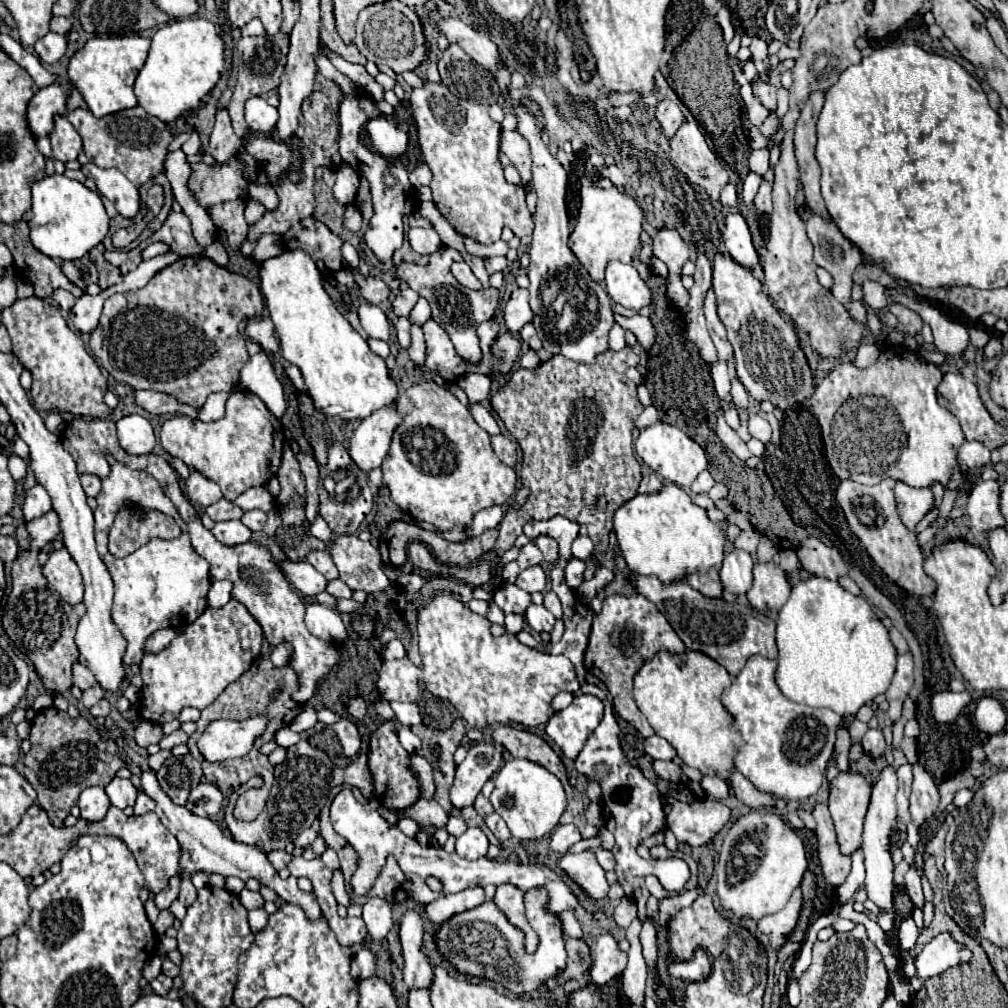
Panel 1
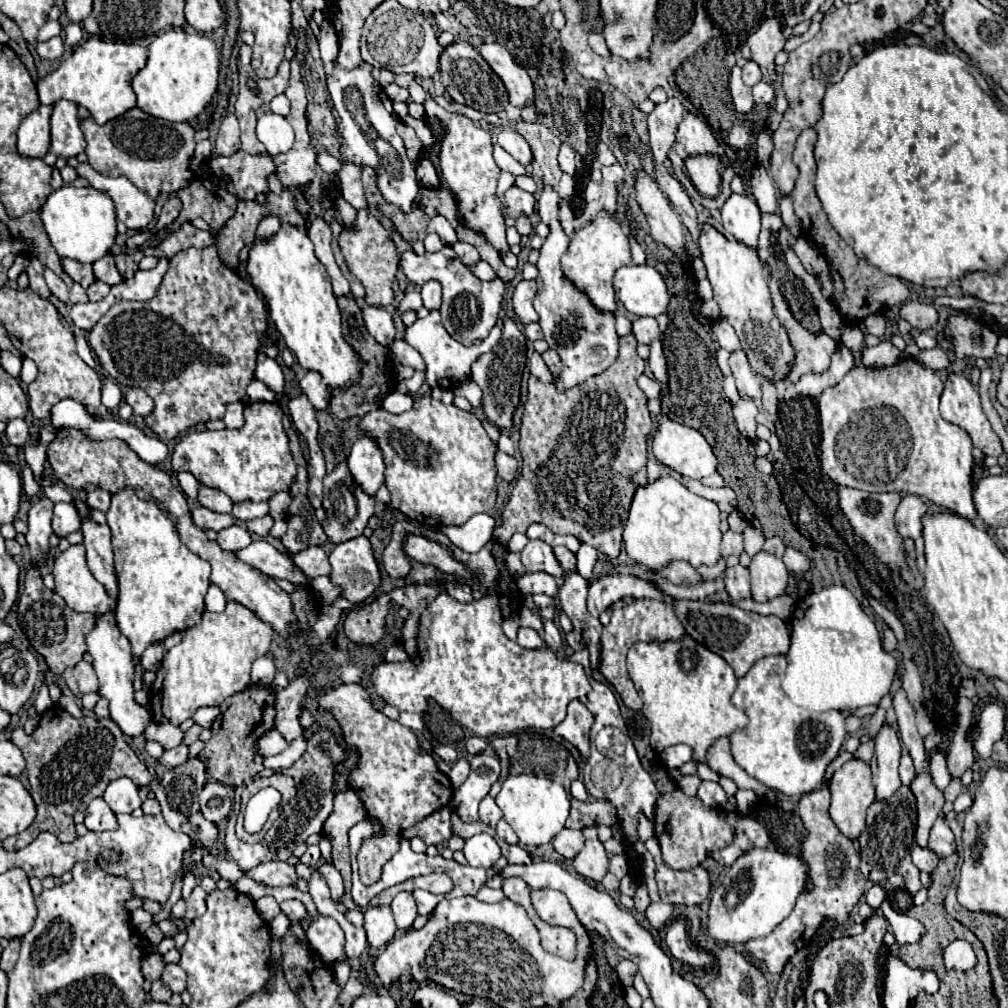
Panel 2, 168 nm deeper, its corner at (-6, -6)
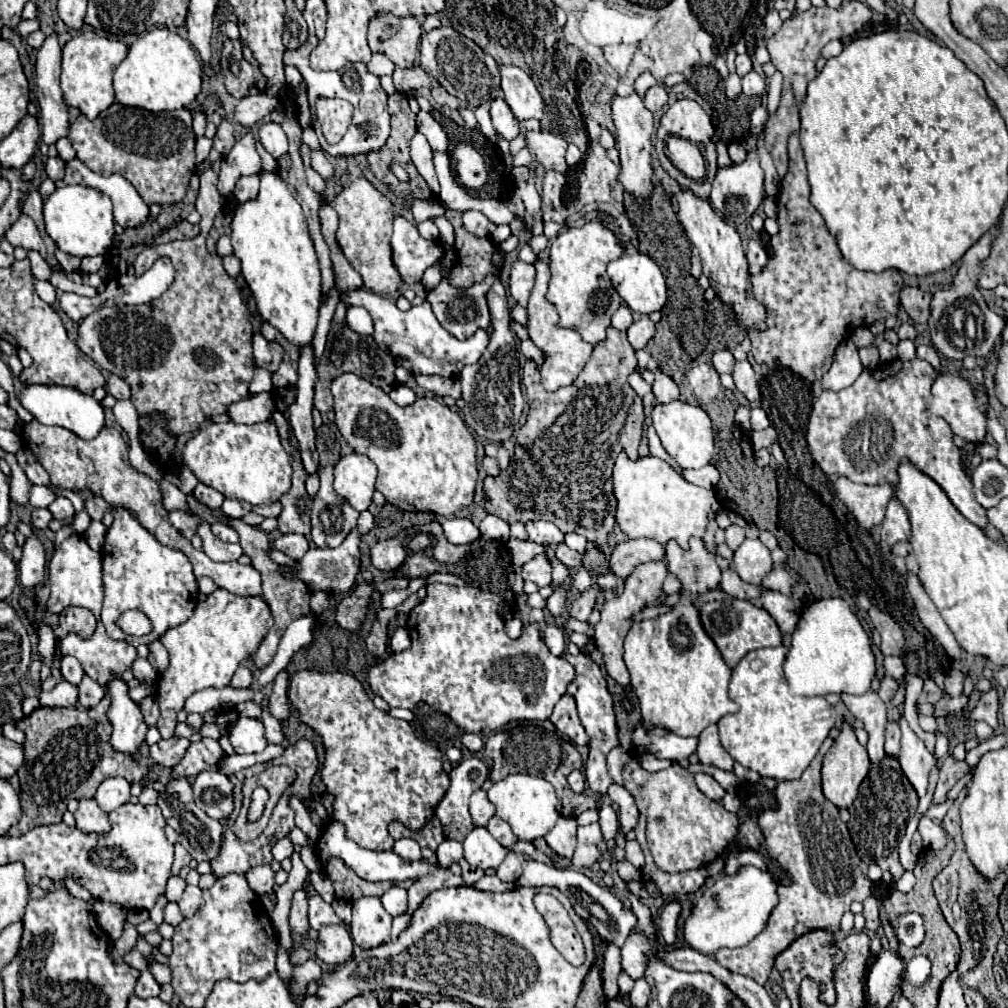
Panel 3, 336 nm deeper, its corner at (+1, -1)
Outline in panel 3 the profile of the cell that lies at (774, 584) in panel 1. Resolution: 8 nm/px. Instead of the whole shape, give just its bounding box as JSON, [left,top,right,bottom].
[734,539,772,587]

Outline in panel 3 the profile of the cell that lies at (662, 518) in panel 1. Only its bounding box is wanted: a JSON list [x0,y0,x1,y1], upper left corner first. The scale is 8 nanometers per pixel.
[614,453,710,549]

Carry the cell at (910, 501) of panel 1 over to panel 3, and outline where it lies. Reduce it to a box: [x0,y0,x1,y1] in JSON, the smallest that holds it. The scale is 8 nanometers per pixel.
[882,497,910,545]

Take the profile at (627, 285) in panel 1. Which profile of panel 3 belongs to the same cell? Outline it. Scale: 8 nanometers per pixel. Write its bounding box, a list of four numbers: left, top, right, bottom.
[608,251,668,315]

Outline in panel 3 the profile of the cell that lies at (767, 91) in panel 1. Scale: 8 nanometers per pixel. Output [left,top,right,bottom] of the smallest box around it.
[742,71,766,95]

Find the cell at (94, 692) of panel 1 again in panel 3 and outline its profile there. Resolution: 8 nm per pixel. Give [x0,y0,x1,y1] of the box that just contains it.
[40,681,78,707]

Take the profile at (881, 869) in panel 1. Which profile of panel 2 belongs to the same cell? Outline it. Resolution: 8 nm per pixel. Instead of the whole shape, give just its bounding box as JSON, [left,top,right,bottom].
[871,724,901,800]

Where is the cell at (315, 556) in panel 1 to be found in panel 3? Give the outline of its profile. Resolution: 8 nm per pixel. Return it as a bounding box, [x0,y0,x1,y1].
[274,533,310,559]

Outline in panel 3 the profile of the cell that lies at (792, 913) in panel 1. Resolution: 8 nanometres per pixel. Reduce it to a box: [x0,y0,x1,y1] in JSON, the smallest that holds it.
[716,737,872,985]

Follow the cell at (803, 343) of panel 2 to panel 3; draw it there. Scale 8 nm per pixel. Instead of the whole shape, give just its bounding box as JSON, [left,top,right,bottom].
[748,131,904,379]

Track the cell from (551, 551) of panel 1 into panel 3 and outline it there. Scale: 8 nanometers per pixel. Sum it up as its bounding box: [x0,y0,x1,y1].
[556,543,582,569]

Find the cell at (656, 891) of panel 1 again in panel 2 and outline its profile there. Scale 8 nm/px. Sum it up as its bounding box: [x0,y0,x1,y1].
[645,838,709,906]

